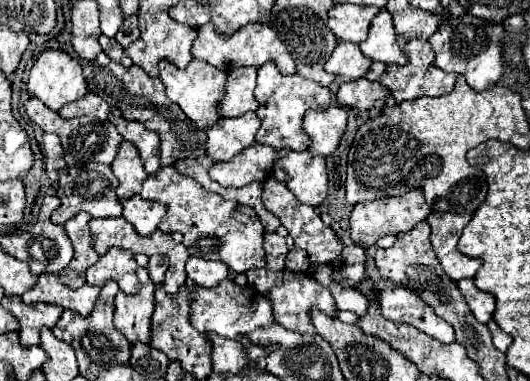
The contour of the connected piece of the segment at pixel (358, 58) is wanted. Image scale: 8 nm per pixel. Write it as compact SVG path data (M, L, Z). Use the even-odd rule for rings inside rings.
M338 42L330 60L324 64L324 68L330 74L342 76L344 80L358 80L366 74L370 64L372 64L372 60L366 58L356 44Z

